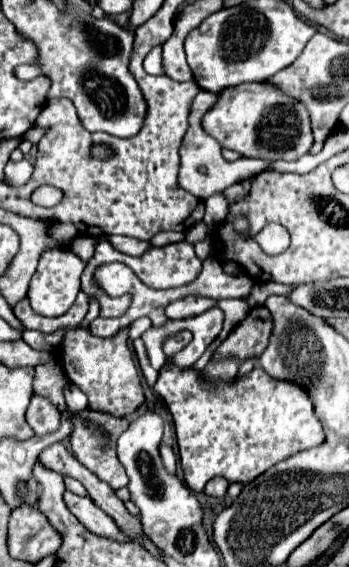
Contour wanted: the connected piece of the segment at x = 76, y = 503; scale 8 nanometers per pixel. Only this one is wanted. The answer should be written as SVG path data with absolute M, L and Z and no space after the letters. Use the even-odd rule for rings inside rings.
M70 490L64 492L64 502L68 506L68 510L94 534L98 536L106 536L106 538L112 538L112 540L118 540L118 542L126 542L130 540L128 536L124 536L118 526L114 524L114 520L102 512L94 502L92 498L82 498L82 496L76 496L72 494Z

